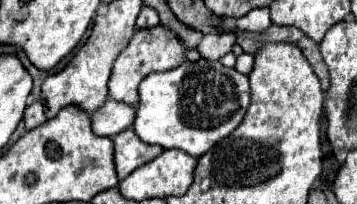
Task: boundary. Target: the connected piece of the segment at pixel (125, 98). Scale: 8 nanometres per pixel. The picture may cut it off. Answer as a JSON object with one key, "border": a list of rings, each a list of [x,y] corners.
{"border":[[[161,25],[153,27],[153,29],[143,29],[143,31],[137,29],[135,35],[131,37],[129,45],[119,53],[119,57],[113,63],[111,77],[109,77],[109,83],[107,83],[109,97],[119,101],[119,103],[129,103],[129,105],[135,107],[135,103],[139,101],[137,87],[139,87],[141,79],[145,79],[149,73],[167,71],[167,69],[177,67],[179,63],[185,61],[183,51],[185,51],[185,45],[179,45],[179,39]]]}

